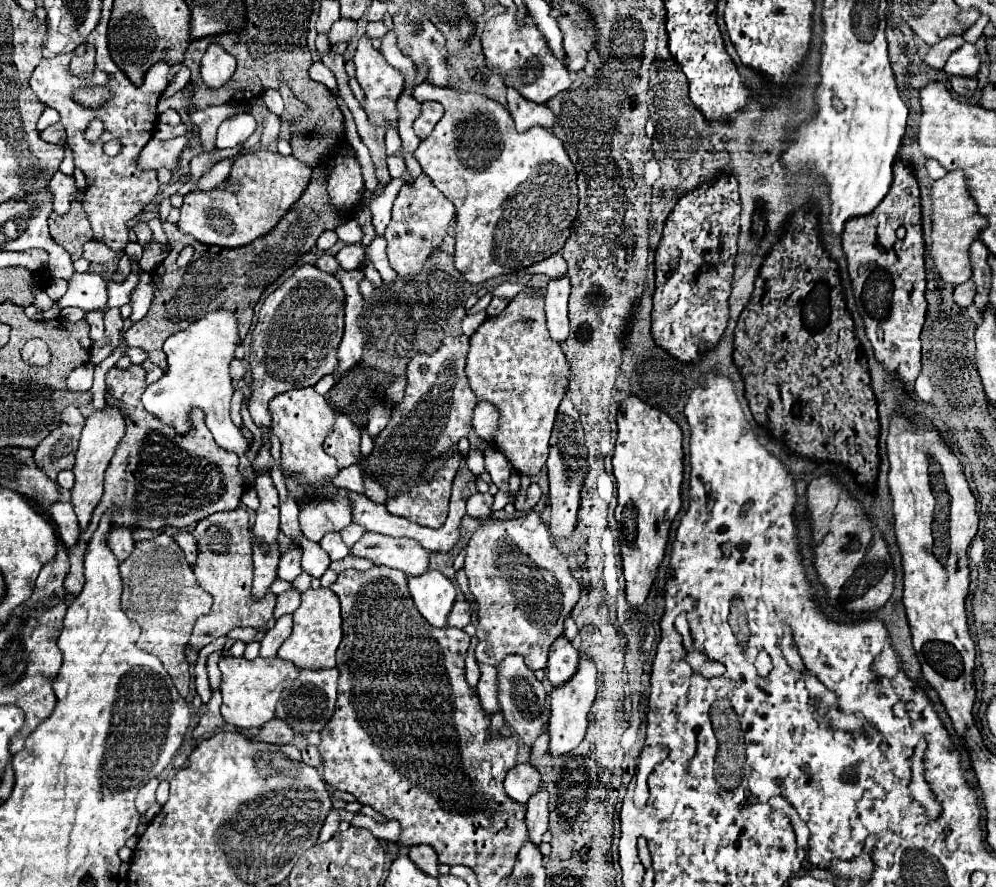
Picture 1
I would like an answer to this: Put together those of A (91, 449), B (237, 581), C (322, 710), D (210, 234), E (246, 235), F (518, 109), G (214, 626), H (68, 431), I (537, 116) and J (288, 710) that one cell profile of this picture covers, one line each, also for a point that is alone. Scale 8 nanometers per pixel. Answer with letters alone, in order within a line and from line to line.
A
B G
C J
D E
F I
H

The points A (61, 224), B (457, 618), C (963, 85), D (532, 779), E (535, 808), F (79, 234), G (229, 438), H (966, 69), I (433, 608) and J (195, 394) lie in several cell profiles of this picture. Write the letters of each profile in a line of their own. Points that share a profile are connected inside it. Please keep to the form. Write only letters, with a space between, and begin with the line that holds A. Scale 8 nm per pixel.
A F
B
C
D
E
G J
H
I

